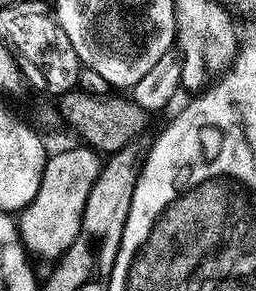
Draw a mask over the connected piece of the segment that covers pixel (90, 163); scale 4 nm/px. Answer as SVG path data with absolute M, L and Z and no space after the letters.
M86 145L59 149L56 155L54 152L48 158L37 197L17 215L19 234L28 252L55 261L67 252L73 241L77 241L85 203L99 177L100 166L100 152Z

